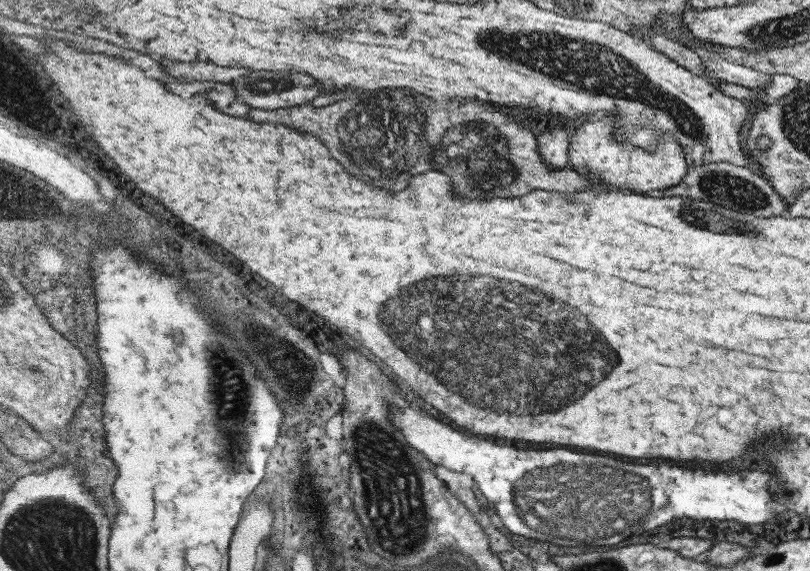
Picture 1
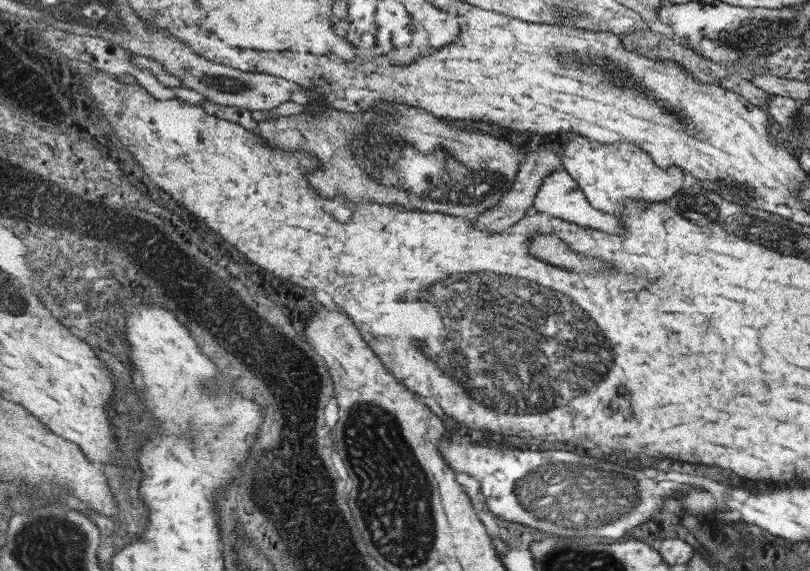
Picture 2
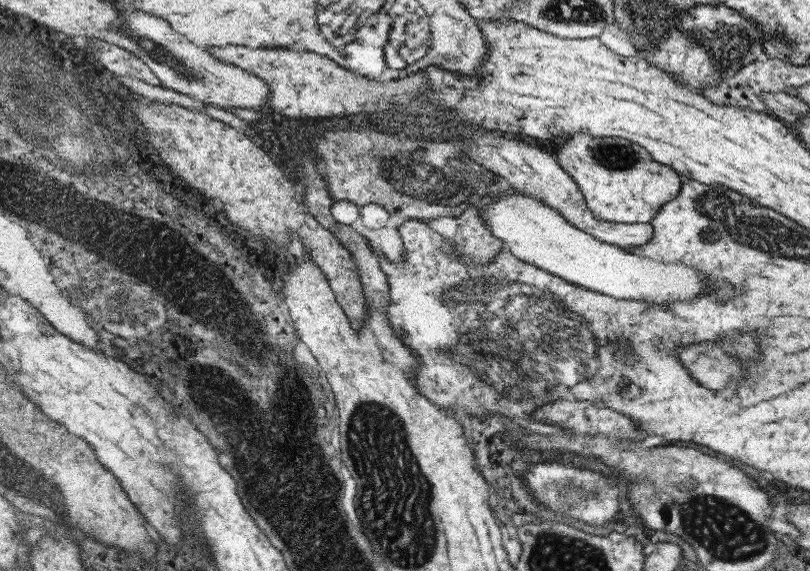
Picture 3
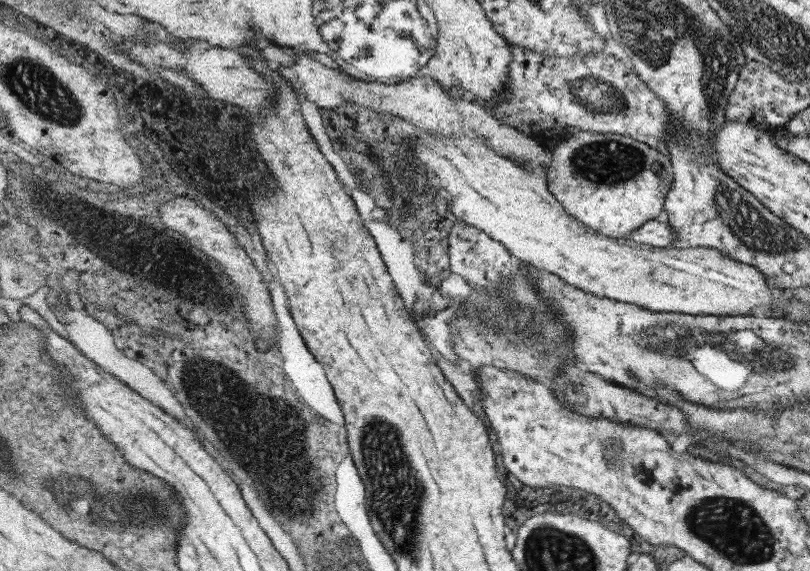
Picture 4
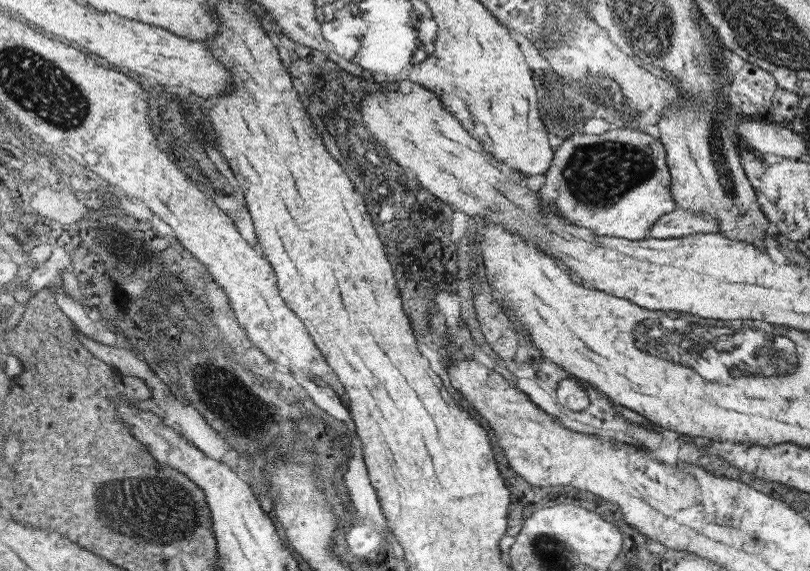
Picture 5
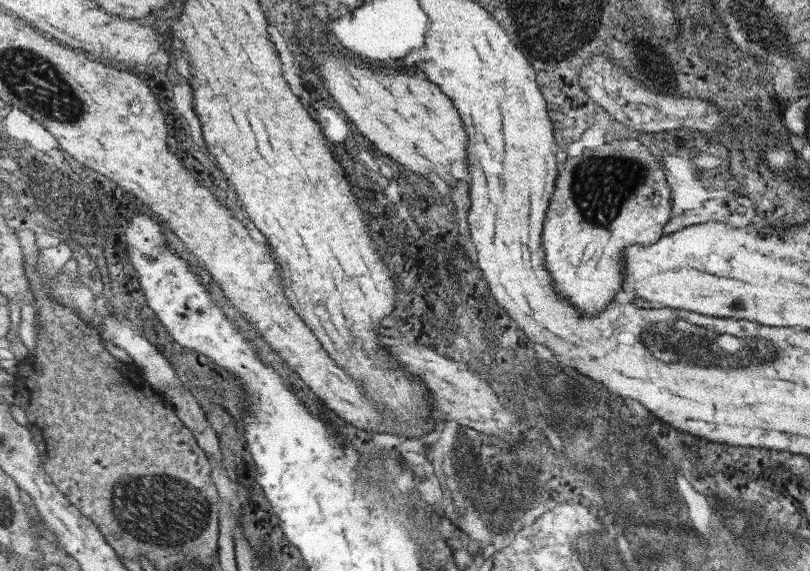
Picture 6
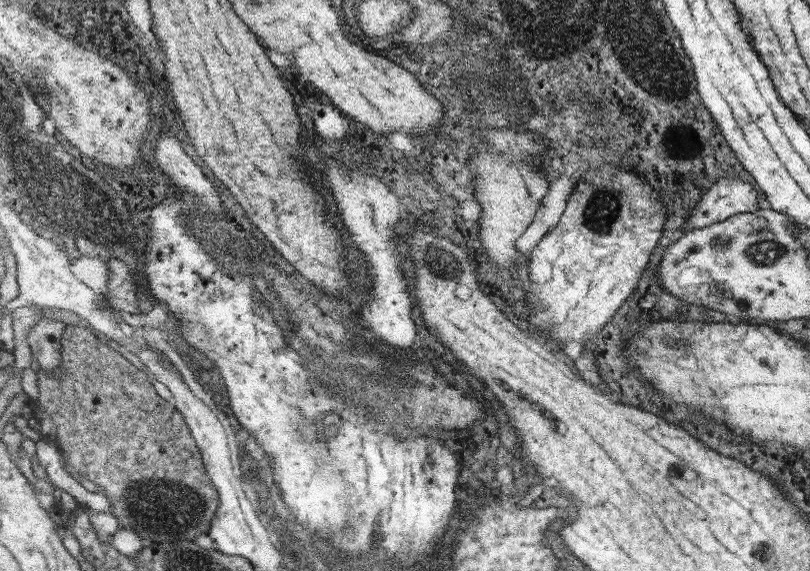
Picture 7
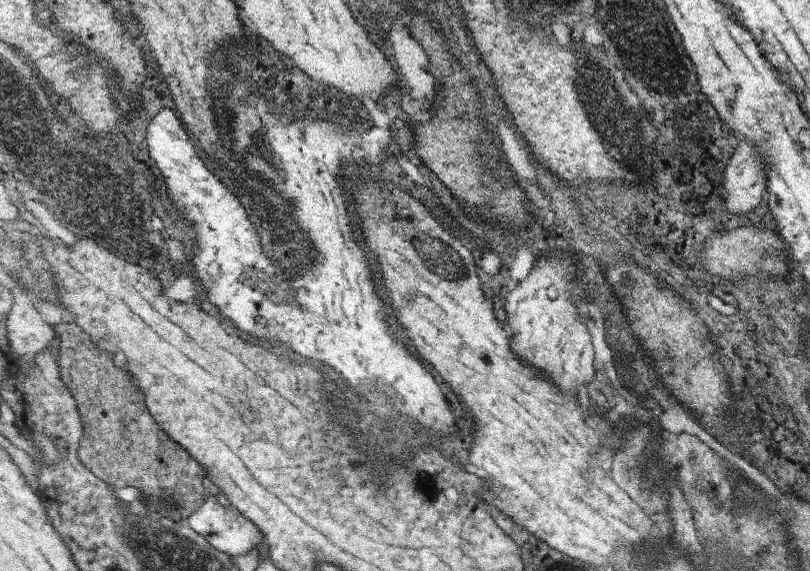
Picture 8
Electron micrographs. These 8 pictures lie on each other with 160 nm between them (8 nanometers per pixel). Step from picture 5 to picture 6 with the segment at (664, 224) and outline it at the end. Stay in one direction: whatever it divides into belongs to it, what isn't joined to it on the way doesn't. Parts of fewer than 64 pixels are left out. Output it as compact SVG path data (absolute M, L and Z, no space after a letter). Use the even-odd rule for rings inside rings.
M734 196L733 199L707 199L695 210L673 217L665 225L665 235L673 234L684 228L705 222L724 222L731 228L750 224L754 215L754 204L745 196Z

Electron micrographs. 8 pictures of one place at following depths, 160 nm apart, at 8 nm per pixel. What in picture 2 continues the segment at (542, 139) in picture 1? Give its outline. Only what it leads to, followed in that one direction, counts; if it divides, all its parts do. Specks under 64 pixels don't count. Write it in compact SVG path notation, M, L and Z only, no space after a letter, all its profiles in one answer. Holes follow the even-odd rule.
M539 148L536 151L527 153L526 161L523 168L518 172L518 180L514 184L511 192L508 192L502 200L492 206L491 212L485 212L479 220L477 220L477 228L479 230L495 230L495 232L503 232L511 228L518 220L526 215L527 210L534 206L534 202L544 180L558 170L564 169L563 155L559 156L555 148Z

